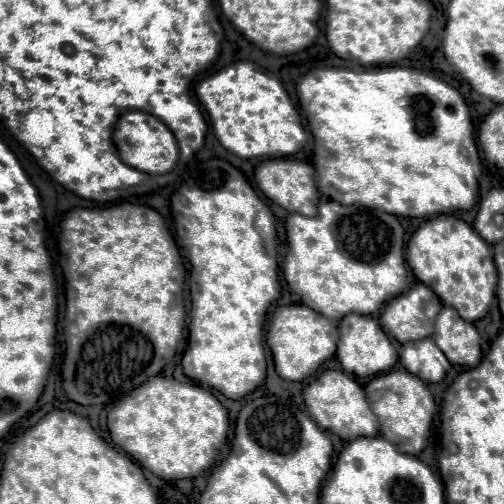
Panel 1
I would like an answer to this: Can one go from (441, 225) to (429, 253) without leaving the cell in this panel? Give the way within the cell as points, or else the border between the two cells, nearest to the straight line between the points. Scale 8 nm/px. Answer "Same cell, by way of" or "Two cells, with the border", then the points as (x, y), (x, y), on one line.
Same cell, by way of (428, 226), (431, 246)

